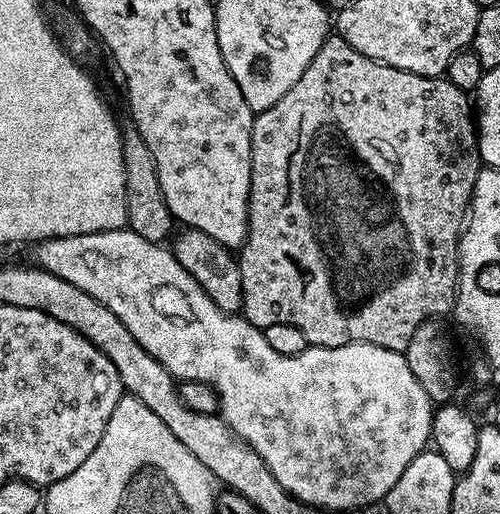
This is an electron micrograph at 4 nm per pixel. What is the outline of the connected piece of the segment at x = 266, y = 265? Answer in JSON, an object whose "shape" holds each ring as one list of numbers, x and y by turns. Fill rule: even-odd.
{"shape":[[330,38,307,62,304,70,275,98,253,113,249,127,249,169,247,190,241,211,239,248,235,250,239,274,240,312,265,329,275,322,289,322,307,334,310,345,332,346,371,342,384,348,405,350,412,334,430,314,457,299,457,230,465,210,465,196,479,167,477,127,473,121,473,101,464,88,455,86,444,74,416,72,389,64,371,54,355,50,346,40]]}

